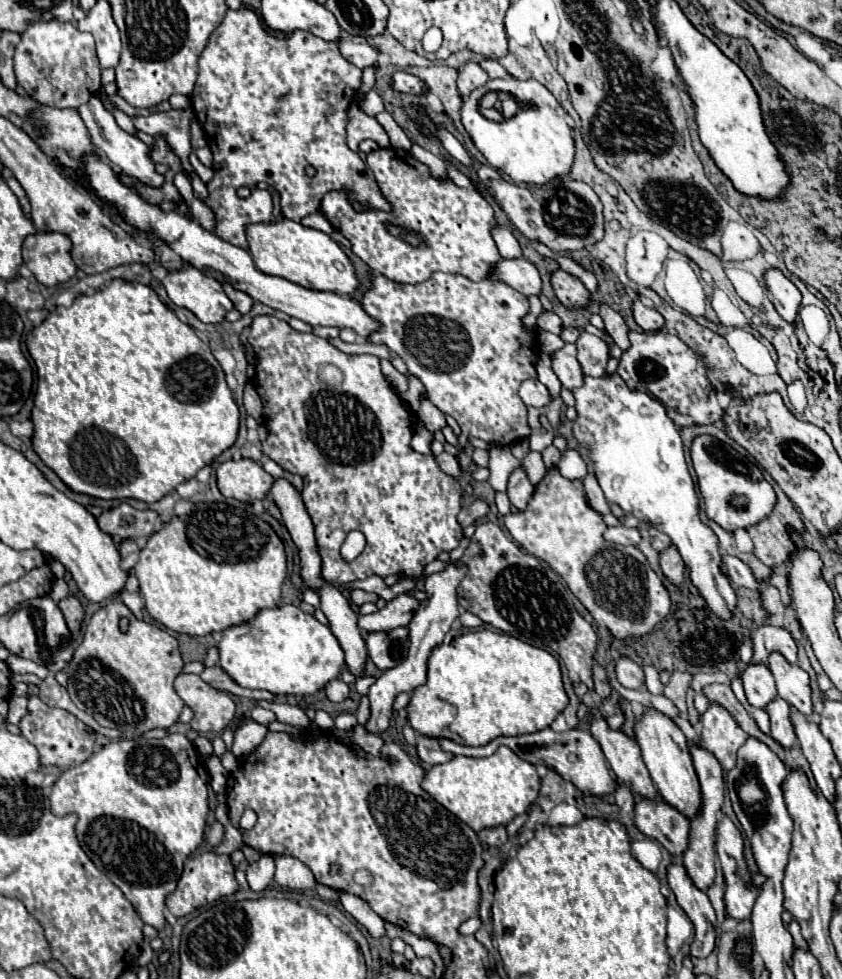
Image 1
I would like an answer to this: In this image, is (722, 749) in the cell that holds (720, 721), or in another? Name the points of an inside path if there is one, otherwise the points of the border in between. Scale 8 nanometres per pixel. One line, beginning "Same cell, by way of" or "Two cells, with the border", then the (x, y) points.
Same cell, by way of (715, 735)

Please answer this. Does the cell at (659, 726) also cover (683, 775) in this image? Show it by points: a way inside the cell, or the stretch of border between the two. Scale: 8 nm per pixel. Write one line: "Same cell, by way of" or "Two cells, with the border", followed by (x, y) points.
Same cell, by way of (665, 751)

